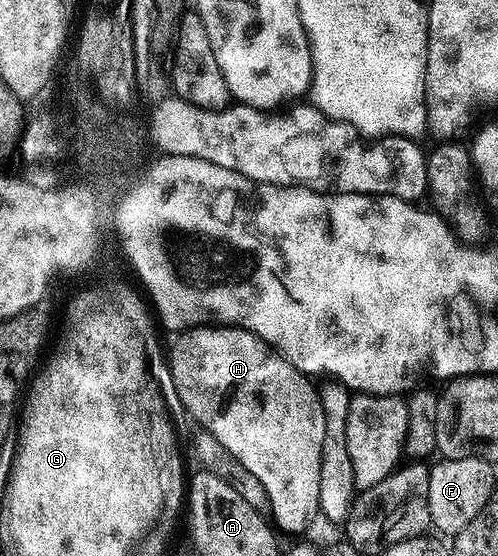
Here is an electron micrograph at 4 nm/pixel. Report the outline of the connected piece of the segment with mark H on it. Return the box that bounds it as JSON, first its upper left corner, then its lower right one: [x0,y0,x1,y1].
[171,324,325,534]

